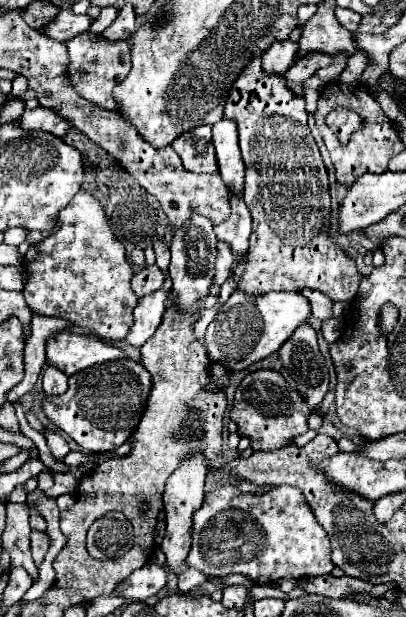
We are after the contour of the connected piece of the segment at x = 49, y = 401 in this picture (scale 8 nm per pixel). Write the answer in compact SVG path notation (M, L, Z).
M128 358L112 360L72 374L68 378L68 390L64 394L44 396L42 410L84 450L92 454L112 452L136 430L146 408L150 388L152 378L142 364Z

